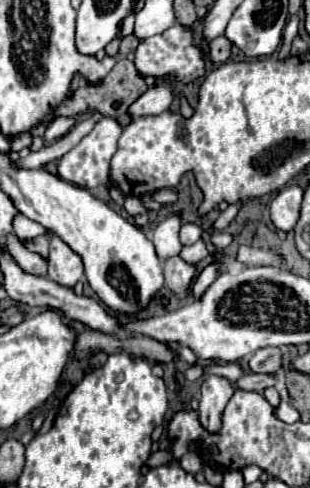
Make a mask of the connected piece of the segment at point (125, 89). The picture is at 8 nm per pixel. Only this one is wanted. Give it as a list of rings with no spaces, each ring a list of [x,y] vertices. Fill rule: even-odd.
[[[118,58],[116,66],[108,72],[108,76],[102,80],[100,86],[86,86],[86,84],[80,86],[80,88],[72,94],[70,100],[64,100],[64,102],[54,110],[54,114],[56,114],[56,116],[72,116],[72,118],[74,118],[74,116],[80,116],[80,114],[92,110],[92,112],[98,112],[98,114],[102,114],[102,116],[114,118],[114,116],[118,116],[122,110],[126,110],[134,100],[138,100],[146,90],[148,90],[148,86],[146,86],[144,78],[136,72],[132,60],[128,60],[128,58]],[[116,100],[122,102],[122,110],[114,110],[114,108],[112,108],[112,102],[116,102]]]

